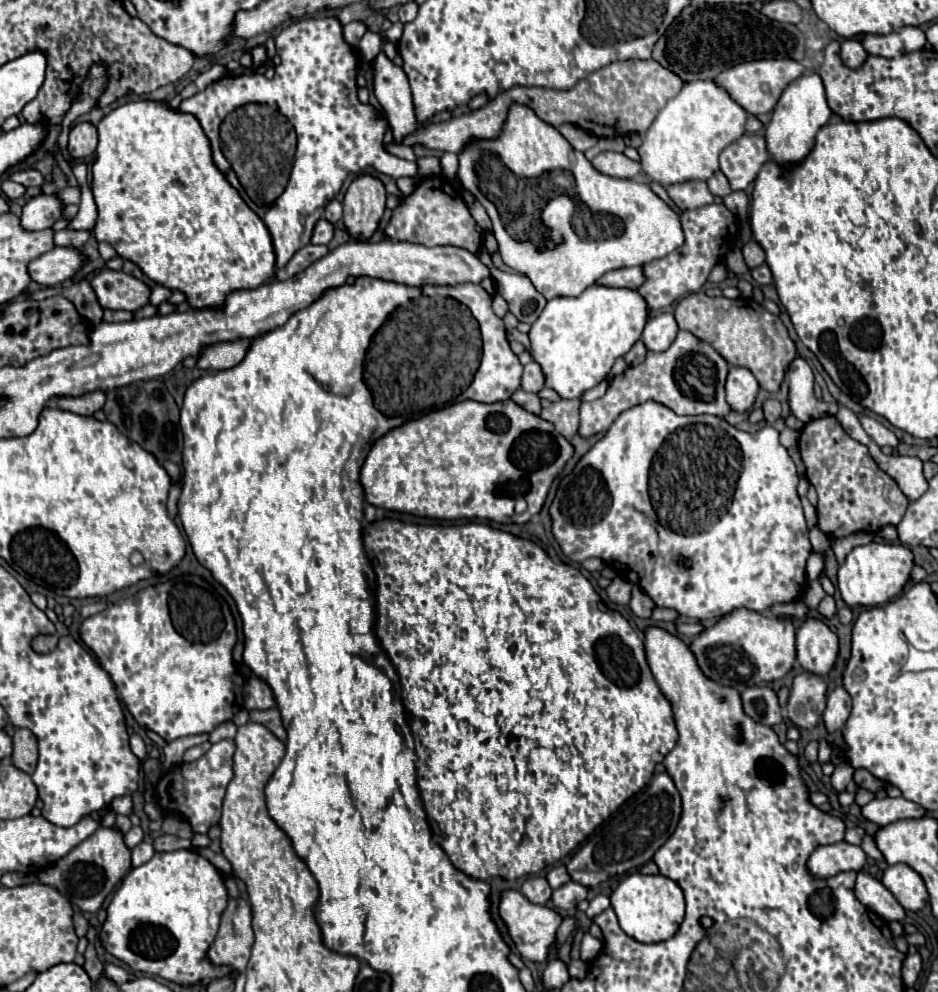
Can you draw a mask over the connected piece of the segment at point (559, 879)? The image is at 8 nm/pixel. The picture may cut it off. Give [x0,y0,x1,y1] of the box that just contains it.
[546,864,572,888]

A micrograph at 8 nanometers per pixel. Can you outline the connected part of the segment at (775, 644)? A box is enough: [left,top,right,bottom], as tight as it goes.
[690,608,796,690]

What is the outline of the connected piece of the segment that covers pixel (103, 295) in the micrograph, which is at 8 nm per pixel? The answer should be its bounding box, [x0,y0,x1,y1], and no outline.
[92,270,150,310]

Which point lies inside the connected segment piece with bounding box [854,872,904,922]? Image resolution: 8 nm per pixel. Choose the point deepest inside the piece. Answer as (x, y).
(871, 892)

